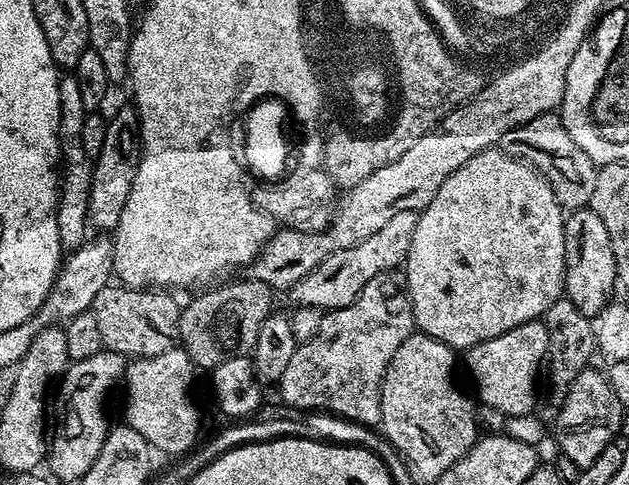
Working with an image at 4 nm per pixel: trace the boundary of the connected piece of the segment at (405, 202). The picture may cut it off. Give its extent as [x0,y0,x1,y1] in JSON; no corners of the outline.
[249,36,578,290]

